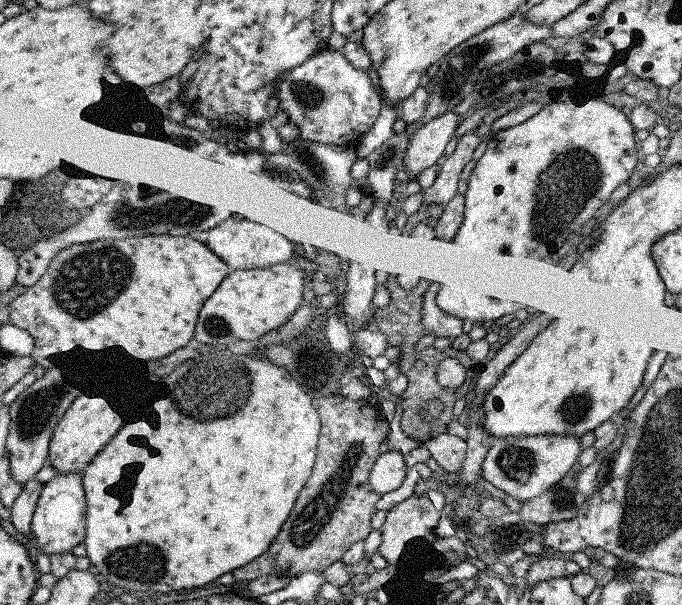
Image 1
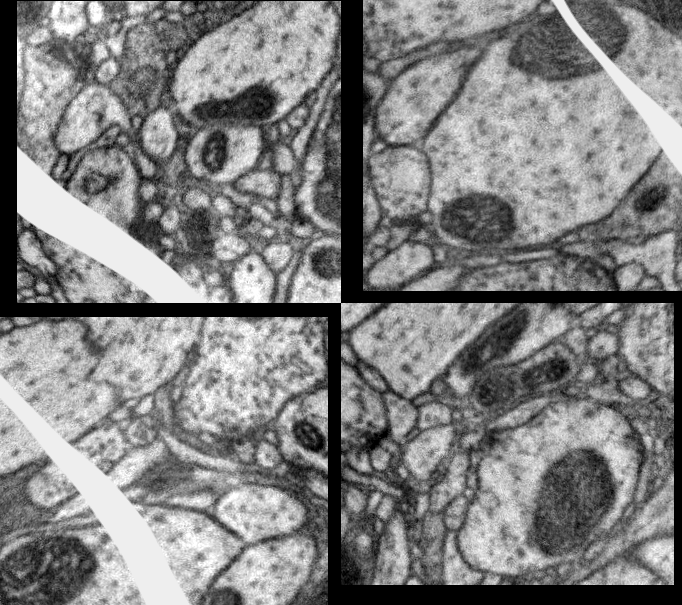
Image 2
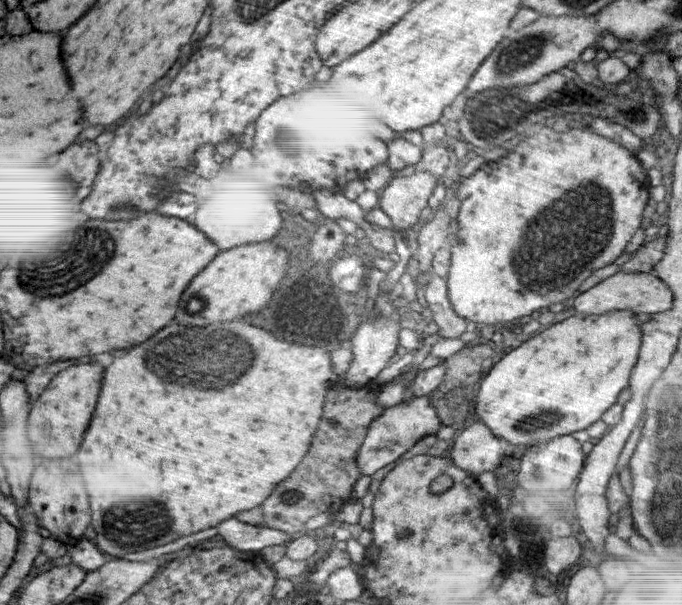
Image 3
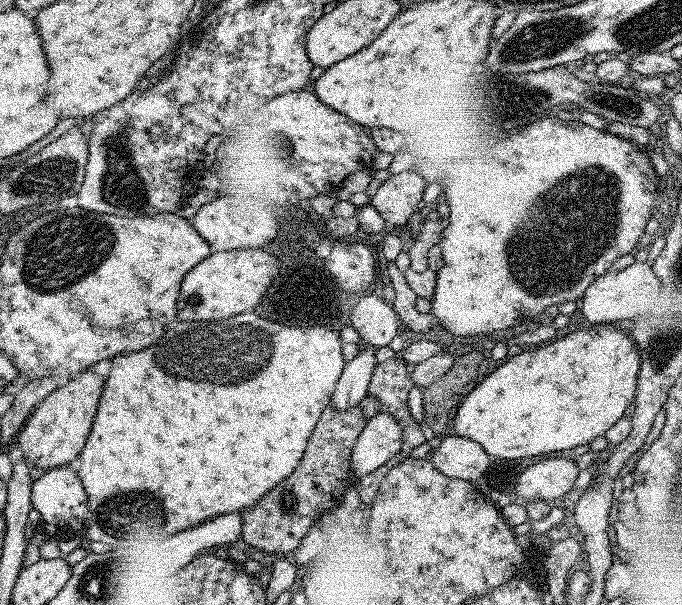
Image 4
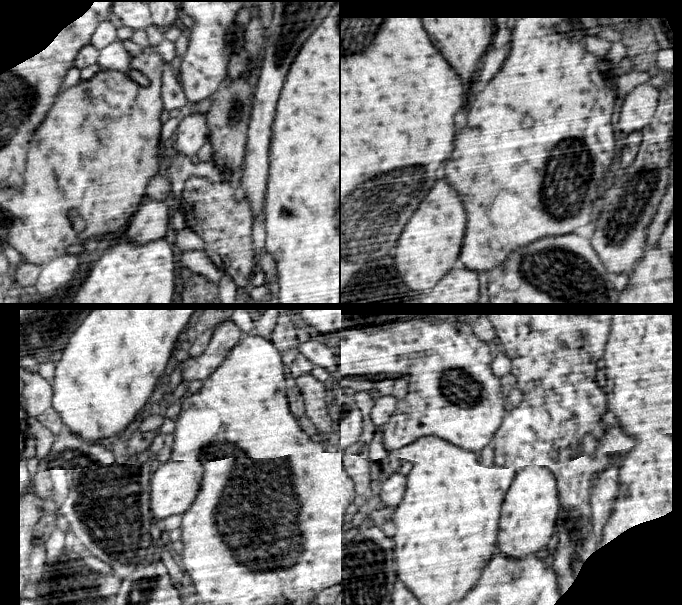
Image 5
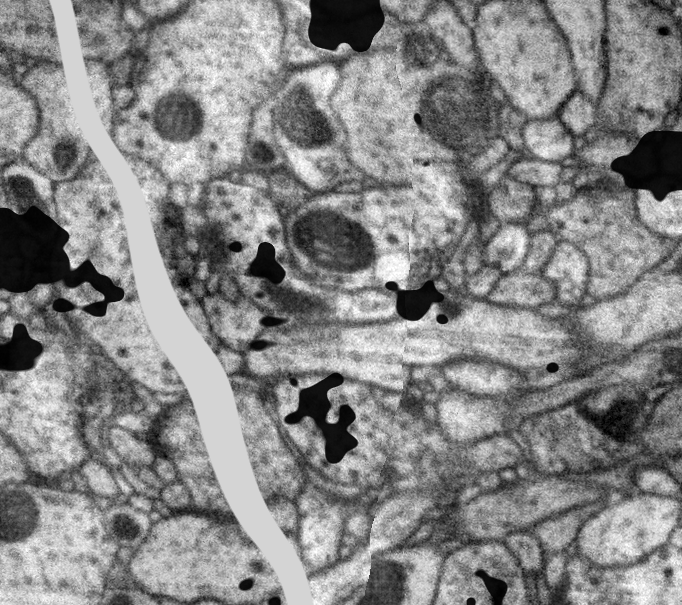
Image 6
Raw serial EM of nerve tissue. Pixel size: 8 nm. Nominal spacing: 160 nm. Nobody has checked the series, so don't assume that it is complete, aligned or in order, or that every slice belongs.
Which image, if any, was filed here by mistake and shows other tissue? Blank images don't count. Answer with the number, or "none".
6

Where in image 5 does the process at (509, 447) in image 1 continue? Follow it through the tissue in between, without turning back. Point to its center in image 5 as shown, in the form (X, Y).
(52, 274)

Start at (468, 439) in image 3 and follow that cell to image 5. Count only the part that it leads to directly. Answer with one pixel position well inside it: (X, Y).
(148, 224)

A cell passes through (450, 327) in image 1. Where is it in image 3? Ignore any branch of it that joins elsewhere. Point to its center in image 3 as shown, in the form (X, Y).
(451, 325)

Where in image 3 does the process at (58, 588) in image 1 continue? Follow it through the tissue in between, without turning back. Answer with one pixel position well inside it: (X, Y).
(54, 586)

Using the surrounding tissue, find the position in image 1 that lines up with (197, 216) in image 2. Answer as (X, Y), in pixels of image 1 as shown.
(504, 532)

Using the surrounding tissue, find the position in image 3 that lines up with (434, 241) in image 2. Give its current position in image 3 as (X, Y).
(98, 552)

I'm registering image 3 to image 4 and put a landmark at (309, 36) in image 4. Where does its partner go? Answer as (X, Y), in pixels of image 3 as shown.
(307, 33)

